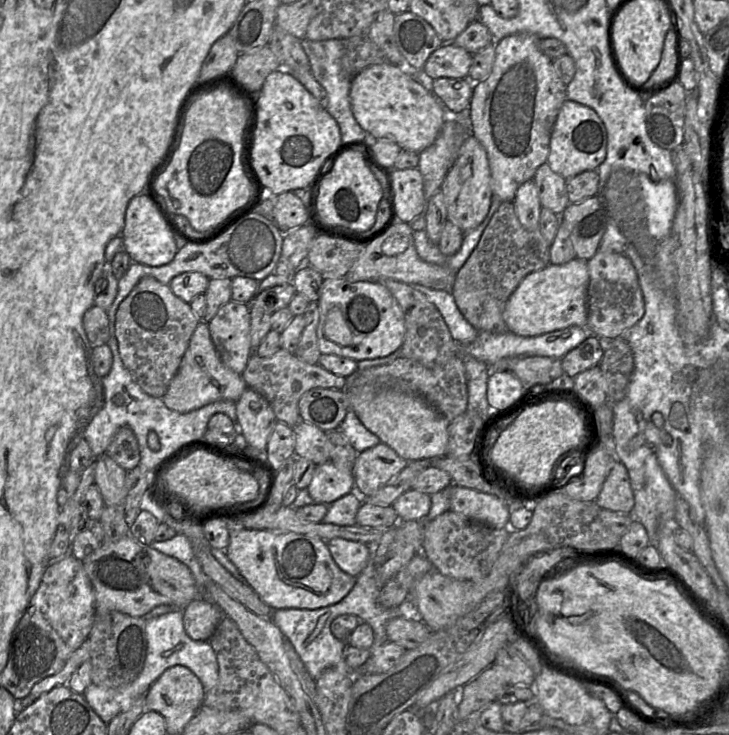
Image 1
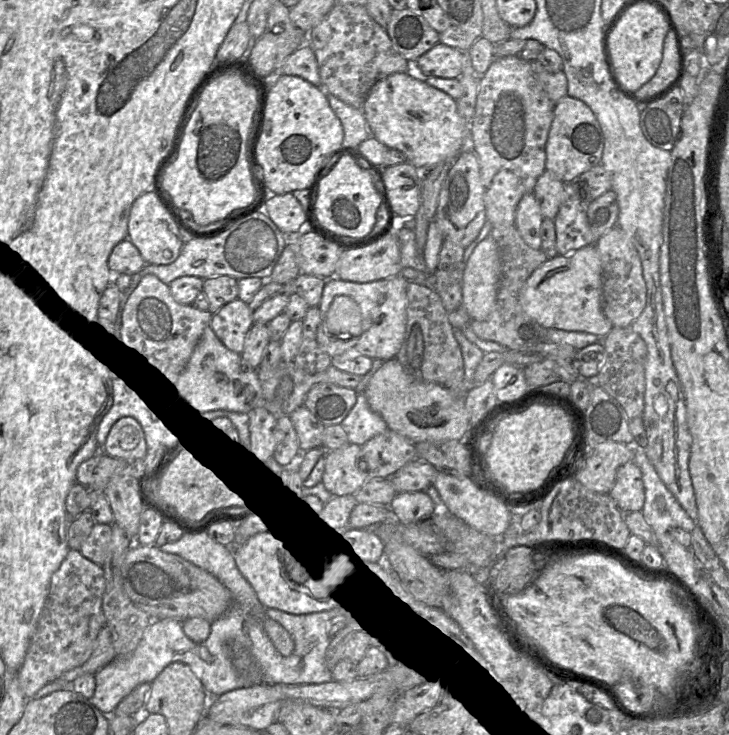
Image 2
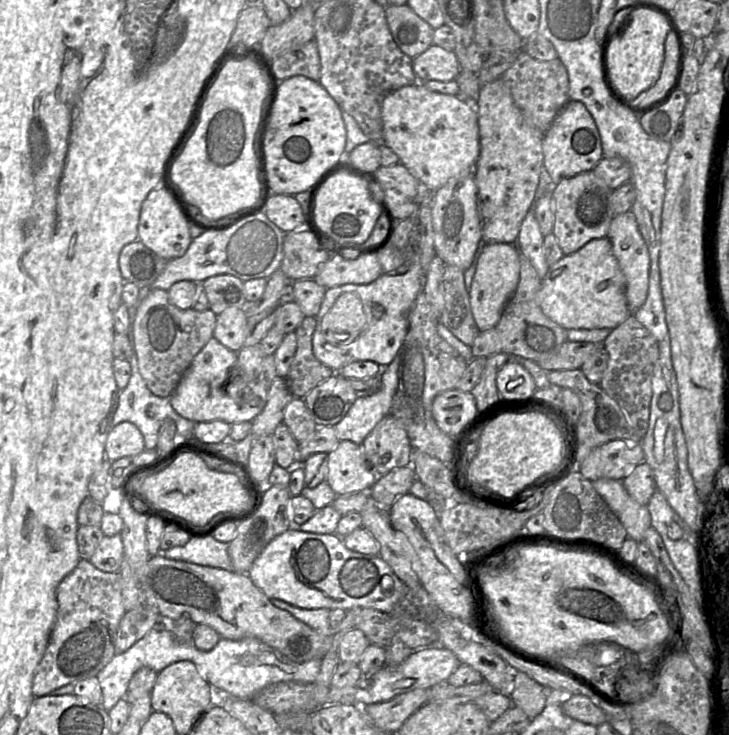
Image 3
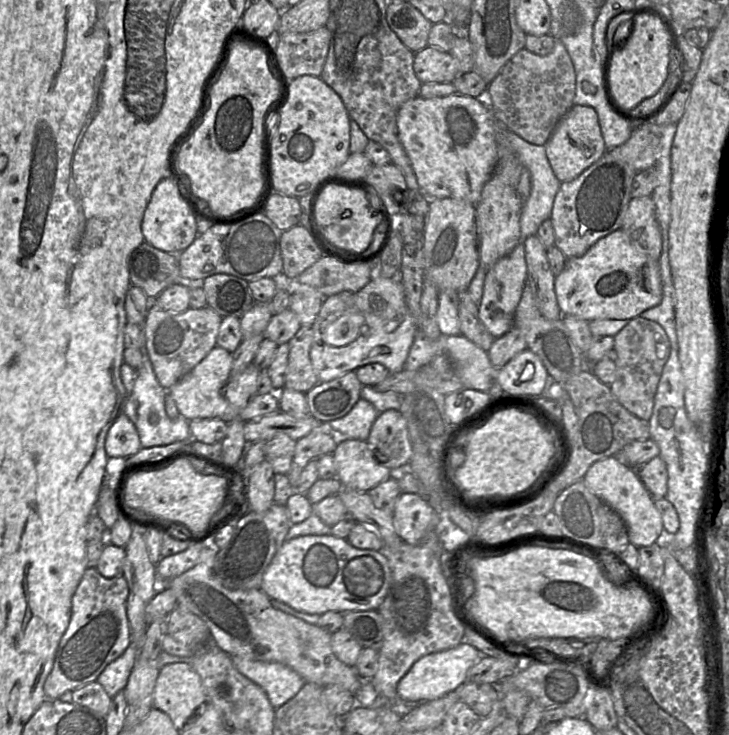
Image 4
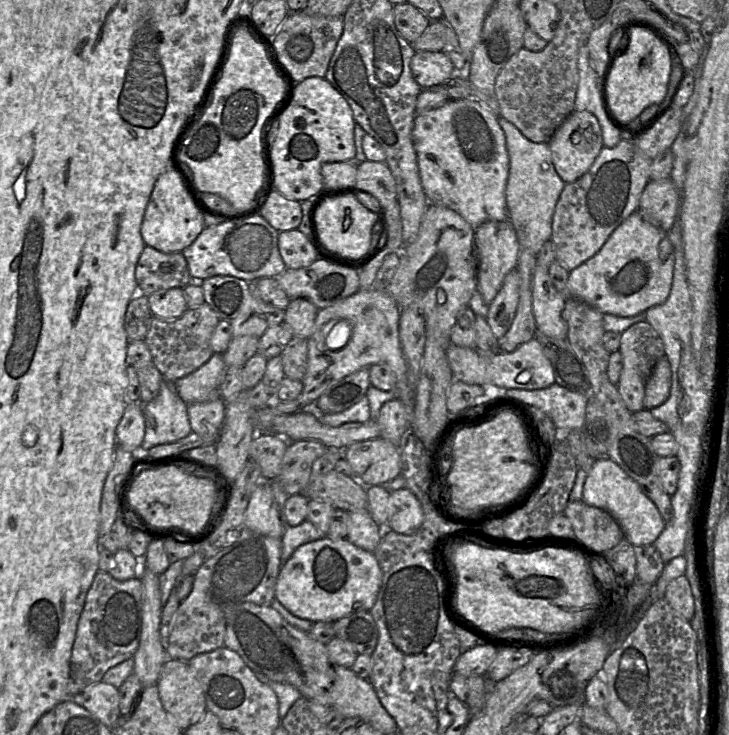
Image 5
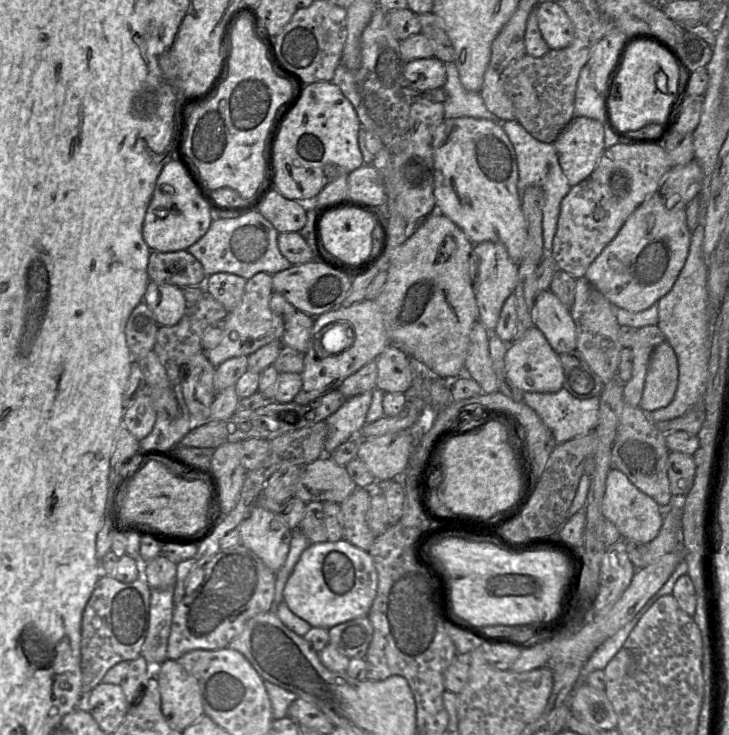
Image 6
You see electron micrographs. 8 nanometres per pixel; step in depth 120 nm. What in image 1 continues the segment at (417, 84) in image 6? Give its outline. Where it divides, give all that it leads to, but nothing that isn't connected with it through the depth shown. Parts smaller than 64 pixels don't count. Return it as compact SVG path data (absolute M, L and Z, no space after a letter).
M453 42L443 43L429 56L423 72L430 79L467 78L472 56L473 54Z

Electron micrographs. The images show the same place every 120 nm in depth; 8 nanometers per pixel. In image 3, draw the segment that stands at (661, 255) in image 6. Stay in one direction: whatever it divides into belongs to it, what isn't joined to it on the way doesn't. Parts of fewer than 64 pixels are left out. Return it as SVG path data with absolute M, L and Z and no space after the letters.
M607 237L592 239L549 267L541 281L538 304L550 320L565 329L614 329L631 312L625 295L625 277Z

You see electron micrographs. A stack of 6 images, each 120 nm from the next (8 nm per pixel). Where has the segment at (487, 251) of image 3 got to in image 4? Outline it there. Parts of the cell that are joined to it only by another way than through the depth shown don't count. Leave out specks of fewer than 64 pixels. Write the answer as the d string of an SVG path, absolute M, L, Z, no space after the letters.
M519 243L510 254L500 258L488 269L478 310L481 321L495 339L505 335L513 327L515 311L520 302L526 280L527 264L523 243Z

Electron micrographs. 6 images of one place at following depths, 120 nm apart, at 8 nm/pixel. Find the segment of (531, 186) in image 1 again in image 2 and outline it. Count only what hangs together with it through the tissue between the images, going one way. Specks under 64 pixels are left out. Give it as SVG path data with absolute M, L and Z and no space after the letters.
M525 194L517 206L515 226L525 243L533 249L541 249L541 225L543 219L534 194Z

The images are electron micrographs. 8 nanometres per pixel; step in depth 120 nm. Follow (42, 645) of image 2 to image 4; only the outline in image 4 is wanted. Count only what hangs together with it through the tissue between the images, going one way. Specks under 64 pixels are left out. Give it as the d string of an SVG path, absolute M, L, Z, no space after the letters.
M89 566L72 597L69 625L56 652L53 668L44 683L48 699L81 688L97 680L104 669L120 657L131 644L127 616L129 587L124 576L106 578Z

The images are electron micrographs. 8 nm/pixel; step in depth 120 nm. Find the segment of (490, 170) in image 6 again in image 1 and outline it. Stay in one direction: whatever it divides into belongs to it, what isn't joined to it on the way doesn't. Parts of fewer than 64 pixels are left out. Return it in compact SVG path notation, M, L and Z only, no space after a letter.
M385 62L381 64L371 65L352 78L350 88L350 102L352 112L359 125L368 133L369 140L391 140L397 143L402 148L402 150L409 150L415 153L421 153L423 150L425 150L434 143L434 141L436 140L437 136L441 131L441 128L445 120L447 119L447 111L441 104L441 102L433 94L433 92L430 90L430 88L427 85L424 85L417 78L417 75L418 73L420 73L420 71L423 70L417 70L410 65L406 65L406 67L399 67L396 66L395 64Z

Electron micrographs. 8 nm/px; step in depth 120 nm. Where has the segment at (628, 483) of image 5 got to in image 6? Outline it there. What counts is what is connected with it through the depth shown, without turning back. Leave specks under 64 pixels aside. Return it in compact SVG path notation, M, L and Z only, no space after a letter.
M611 468L606 477L605 493L602 502L603 516L611 521L623 539L648 544L659 533L663 516L660 506L650 496L639 490L620 470Z

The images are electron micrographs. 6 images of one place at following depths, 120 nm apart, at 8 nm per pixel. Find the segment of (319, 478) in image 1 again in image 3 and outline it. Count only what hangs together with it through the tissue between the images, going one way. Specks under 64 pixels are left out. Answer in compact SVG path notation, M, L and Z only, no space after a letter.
M348 440L339 441L328 453L326 481L337 496L369 491L377 478L361 445Z

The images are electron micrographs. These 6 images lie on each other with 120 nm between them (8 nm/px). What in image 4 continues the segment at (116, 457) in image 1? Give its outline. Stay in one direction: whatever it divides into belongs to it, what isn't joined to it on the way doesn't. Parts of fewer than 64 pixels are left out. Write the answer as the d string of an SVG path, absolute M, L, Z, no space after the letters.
M120 413L108 430L105 451L108 457L128 458L142 448L138 431L132 421Z

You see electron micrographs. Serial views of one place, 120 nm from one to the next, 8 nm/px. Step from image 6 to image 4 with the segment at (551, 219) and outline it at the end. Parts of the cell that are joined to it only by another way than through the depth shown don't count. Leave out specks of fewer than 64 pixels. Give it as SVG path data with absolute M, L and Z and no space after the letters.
M508 131L508 141L531 175L531 192L523 206L520 219L521 243L523 243L529 236L537 235L539 226L551 218L553 203L562 182L557 179L551 168L544 145L529 143L512 131Z

